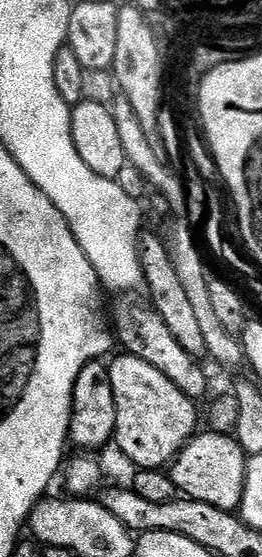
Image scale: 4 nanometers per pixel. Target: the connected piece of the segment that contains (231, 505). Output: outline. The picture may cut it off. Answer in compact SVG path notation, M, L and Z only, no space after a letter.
M201 430L177 453L168 473L182 497L207 502L207 506L219 506L219 510L236 513L245 489L246 459L245 451L232 435Z

